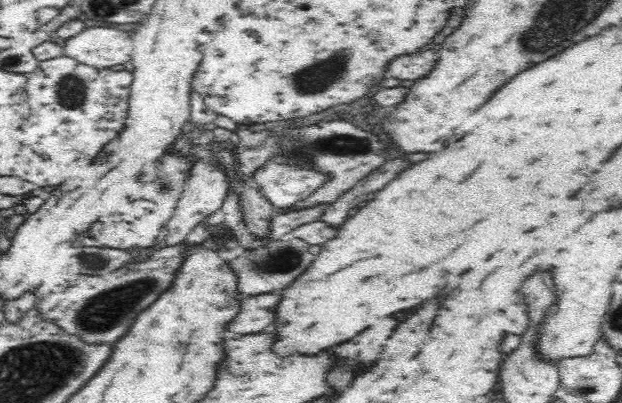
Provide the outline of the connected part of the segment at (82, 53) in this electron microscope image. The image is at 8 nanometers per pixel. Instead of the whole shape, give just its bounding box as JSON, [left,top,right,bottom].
[59,27,132,69]

